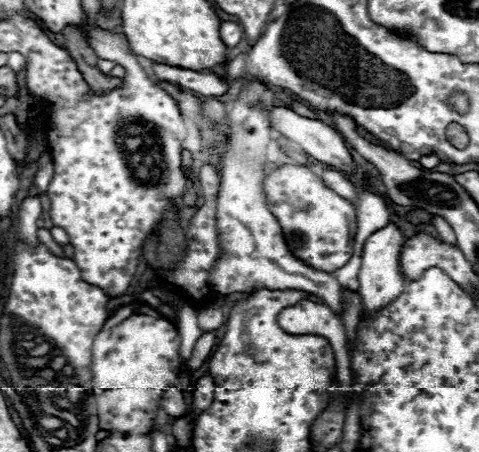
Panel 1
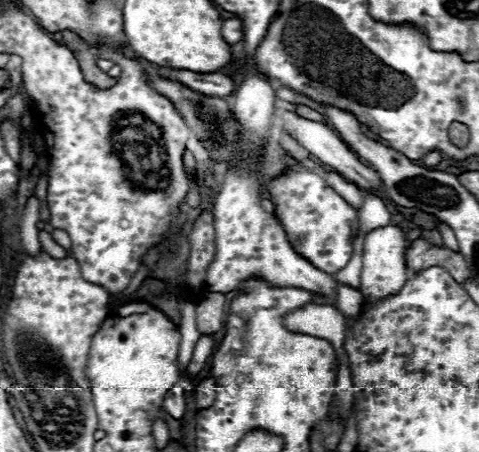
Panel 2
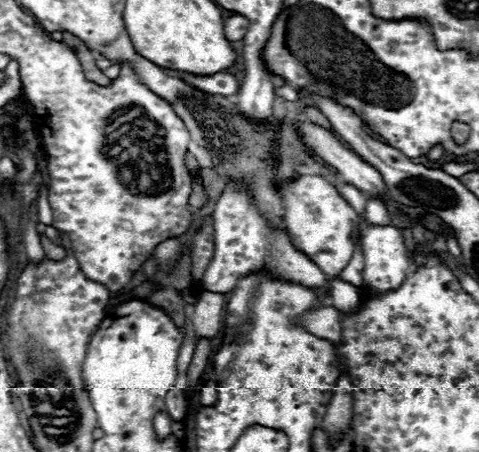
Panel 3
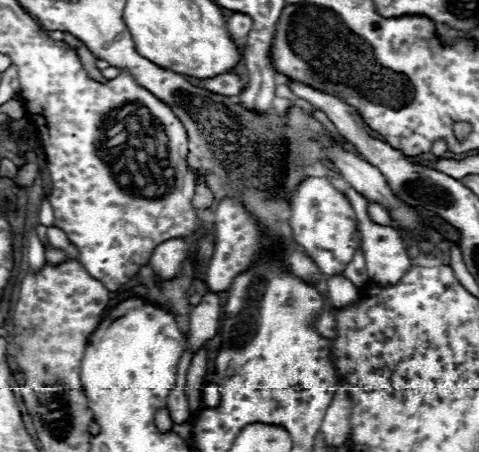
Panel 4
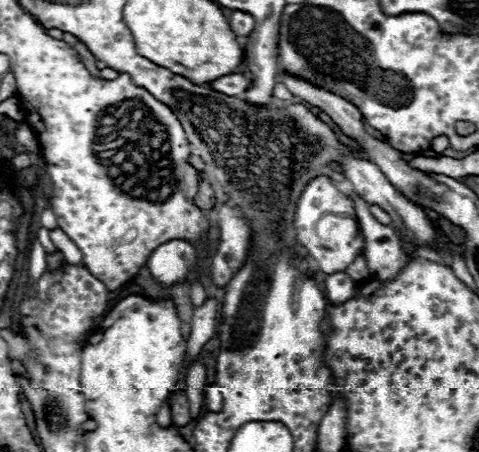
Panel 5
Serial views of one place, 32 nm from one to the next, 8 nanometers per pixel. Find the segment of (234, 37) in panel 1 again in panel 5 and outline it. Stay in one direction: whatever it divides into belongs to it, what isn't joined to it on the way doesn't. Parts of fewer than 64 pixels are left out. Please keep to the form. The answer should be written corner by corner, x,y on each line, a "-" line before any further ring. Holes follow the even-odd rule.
234,10
232,16
228,18
228,24
230,24
230,30
240,38
240,36
248,36
252,32
254,18
250,14
244,14
240,10

